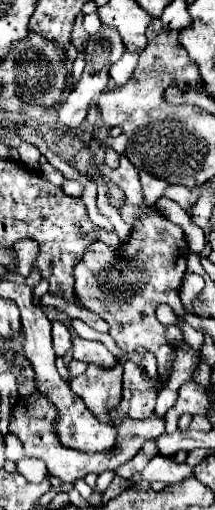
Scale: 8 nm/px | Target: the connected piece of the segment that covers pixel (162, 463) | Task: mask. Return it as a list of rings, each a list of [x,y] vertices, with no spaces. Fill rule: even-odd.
[[[156,455],[140,473],[138,481],[134,483],[136,487],[148,489],[152,481],[162,481],[162,483],[176,483],[184,477],[194,477],[194,467],[190,467],[188,463],[178,463],[174,457],[164,457],[164,455]]]

